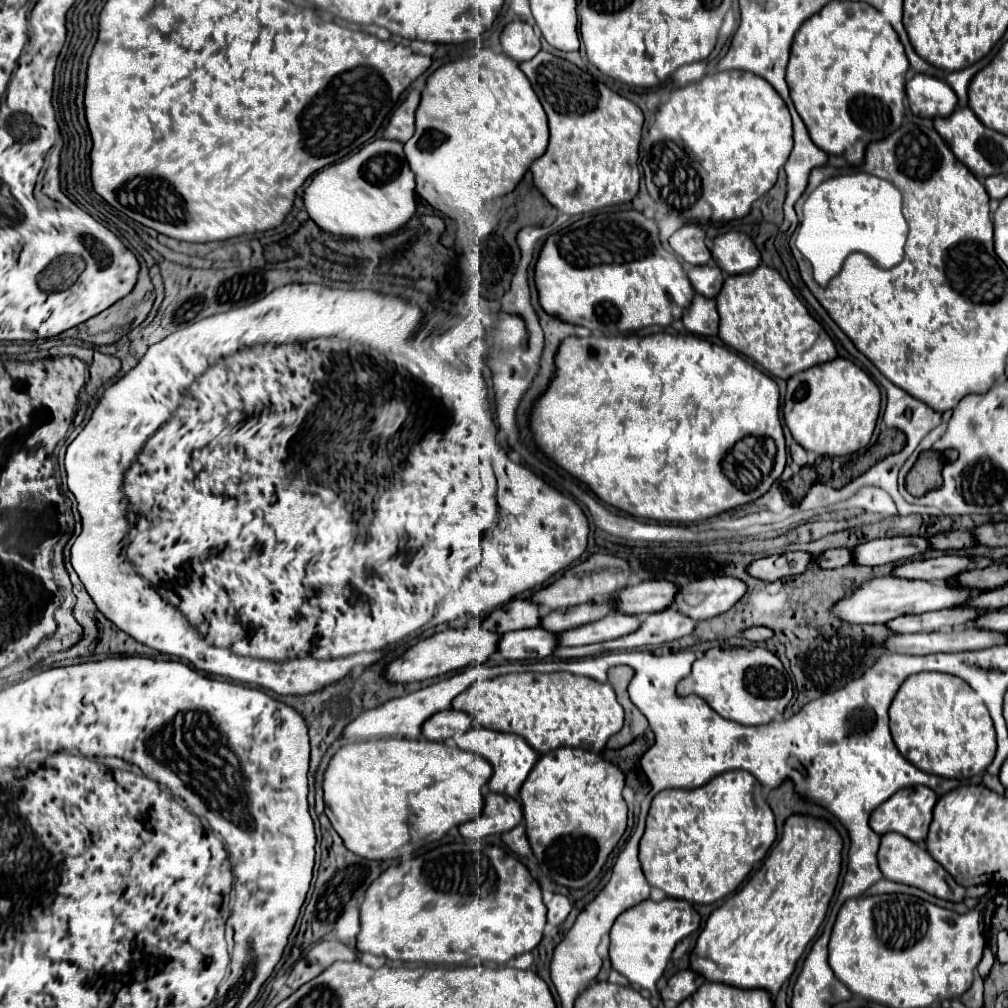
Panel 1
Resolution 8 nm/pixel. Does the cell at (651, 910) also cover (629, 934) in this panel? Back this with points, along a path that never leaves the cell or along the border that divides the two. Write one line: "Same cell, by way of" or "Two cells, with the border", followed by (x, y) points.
Same cell, by way of (631, 934)

